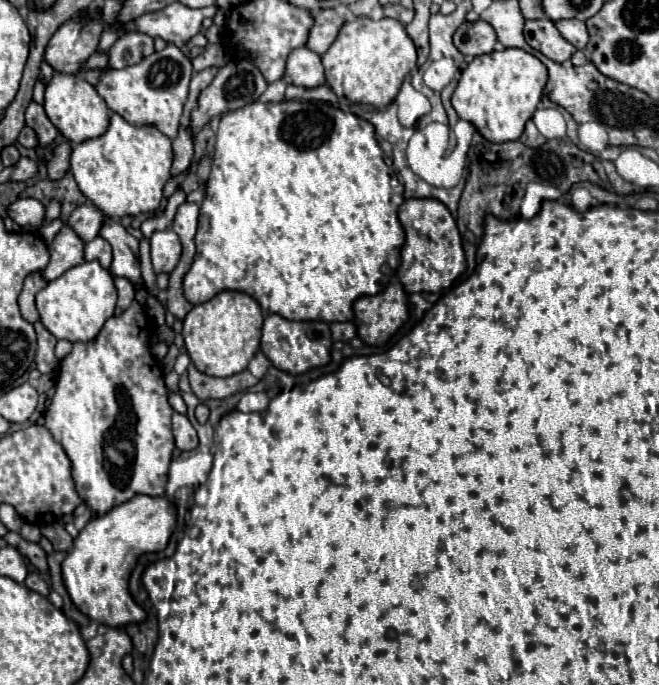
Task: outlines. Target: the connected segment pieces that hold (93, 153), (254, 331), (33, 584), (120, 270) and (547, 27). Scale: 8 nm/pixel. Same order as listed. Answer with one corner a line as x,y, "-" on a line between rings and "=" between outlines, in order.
112,114
106,134
74,146
70,170
82,194
110,218
154,212
160,206
164,184
170,180
172,140
156,126
134,126
=
220,292
206,304
194,306
184,318
186,350
194,366
208,376
232,376
246,370
258,352
262,334
262,310
258,302
242,292
=
30,572
30,580
24,580
24,584
26,584
30,590
34,590
34,592
38,592
38,594
42,594
42,596
48,596
48,592
50,592
48,582
46,582
40,574
36,574
36,572
34,572
34,576
32,576
32,572
=
106,218
100,236
110,242
114,250
114,260
110,266
112,276
128,278
136,288
144,286
142,274
140,274
140,258
138,258
138,240
122,228
118,222
=
548,18
528,20
524,26
524,36
534,50
542,52
554,62
566,62
576,52
576,48
560,36
554,22

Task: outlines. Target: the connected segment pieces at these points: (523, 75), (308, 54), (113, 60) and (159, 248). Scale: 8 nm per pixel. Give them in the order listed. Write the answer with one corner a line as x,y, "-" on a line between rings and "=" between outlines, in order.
506,48
502,52
492,52
476,56
458,80
452,96
452,106
462,120
468,120
476,130
490,142
518,140
524,132
526,122
532,118
538,102
542,100
544,86
548,80
546,66
532,54
=
306,46
290,52
288,62
286,62
284,82
294,84
294,86
306,86
306,88
316,88
316,86
326,84
320,54
312,52
=
128,32
110,48
108,68
126,68
142,62
154,52
154,40
142,32
=
160,230
150,236
150,258
154,272
172,272
180,260
182,244
174,230

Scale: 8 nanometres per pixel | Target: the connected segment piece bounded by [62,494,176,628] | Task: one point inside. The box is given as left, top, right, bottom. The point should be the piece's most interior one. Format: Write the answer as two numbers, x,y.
96,571

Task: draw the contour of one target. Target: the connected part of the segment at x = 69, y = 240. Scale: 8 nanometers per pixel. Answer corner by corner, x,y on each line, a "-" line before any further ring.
64,224
50,244
50,256
50,264
44,268
46,280
54,280
84,262
84,240

